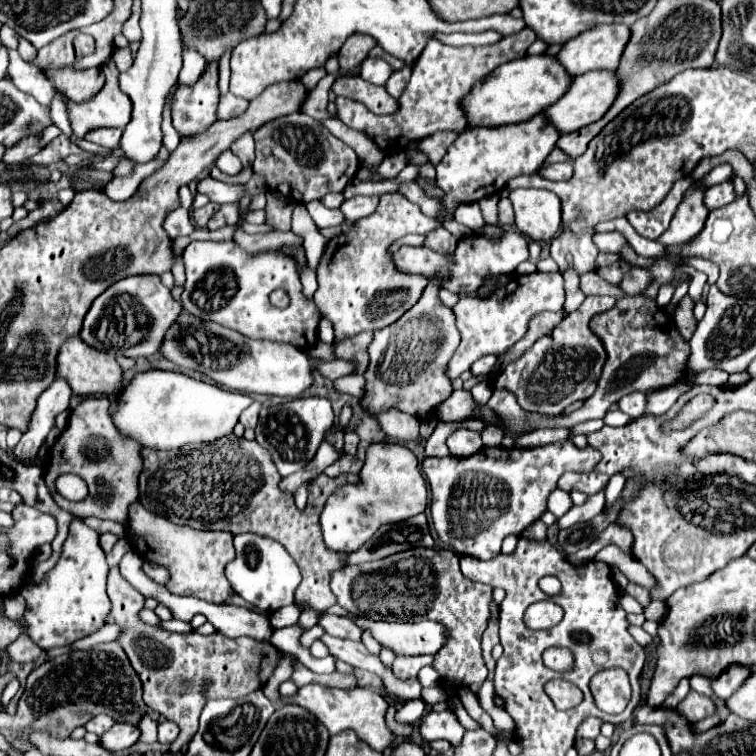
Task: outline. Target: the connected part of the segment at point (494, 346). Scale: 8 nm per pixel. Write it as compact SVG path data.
M530 273L520 279L512 279L508 285L496 289L490 297L480 299L476 295L462 297L456 307L456 325L460 329L462 341L448 365L448 373L454 373L458 379L464 371L472 367L484 355L500 357L516 341L520 341L528 331L528 321L544 311L562 311L564 309L564 279L560 273Z

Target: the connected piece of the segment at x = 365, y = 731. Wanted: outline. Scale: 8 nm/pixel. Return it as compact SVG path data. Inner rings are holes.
M306 685L298 691L296 697L282 697L282 703L294 703L294 705L304 707L312 715L316 715L320 721L324 721L324 725L328 727L332 735L352 729L358 733L362 741L372 745L372 749L376 751L386 751L394 745L394 733L386 727L388 703L384 697L380 697L372 689L354 687L346 691L346 689L330 689L324 685Z

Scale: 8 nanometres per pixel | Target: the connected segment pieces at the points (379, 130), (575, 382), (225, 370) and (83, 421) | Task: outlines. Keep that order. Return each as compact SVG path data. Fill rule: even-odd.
M524 29L516 35L502 37L494 45L486 47L450 47L442 45L440 41L428 41L428 45L422 49L420 57L412 65L412 77L400 97L402 105L392 115L374 115L366 105L360 105L360 101L338 97L338 119L346 123L352 129L364 131L368 137L374 139L374 143L386 153L398 153L404 149L404 145L412 141L420 141L436 131L462 131L468 127L466 113L460 107L462 99L470 93L476 81L484 79L488 73L492 73L502 63L508 63L512 59L520 59L526 55L526 49L536 41L536 35L532 29Z
M588 295L586 301L572 313L568 313L550 335L544 335L526 351L518 361L510 363L494 381L498 387L506 387L516 393L520 407L530 413L540 415L560 415L570 403L584 401L596 391L598 375L606 361L606 351L602 341L590 331L588 323L594 315L612 309L616 303L614 297Z
M182 311L176 325L168 329L160 353L174 365L188 371L200 371L230 391L298 399L302 391L312 385L312 363L306 351L290 343L250 339L212 321L200 321L200 317L192 317L186 311Z
M88 397L84 399L68 419L68 427L62 431L58 441L48 449L44 463L44 479L52 489L58 475L76 473L88 483L90 495L80 503L70 503L52 491L54 501L78 515L78 517L98 517L124 523L128 519L128 507L138 499L138 475L142 471L142 445L120 435L110 417L110 399L108 397ZM86 451L92 451L94 457L86 457Z

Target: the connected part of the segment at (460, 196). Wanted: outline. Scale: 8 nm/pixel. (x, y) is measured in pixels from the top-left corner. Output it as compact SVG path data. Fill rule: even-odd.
M542 113L522 123L464 131L436 165L436 185L446 191L446 197L442 197L444 207L454 213L460 203L480 201L500 191L512 177L534 173L550 155L560 135L562 133L548 123Z

